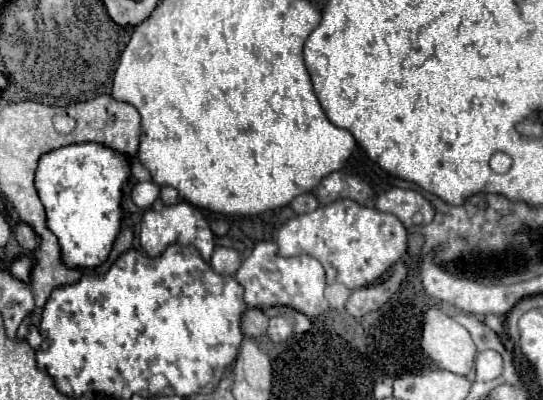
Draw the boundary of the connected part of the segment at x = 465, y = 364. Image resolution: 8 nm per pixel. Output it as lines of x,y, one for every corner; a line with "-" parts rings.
439,308
425,310
421,348
433,364
461,376
471,372
477,354
469,330

